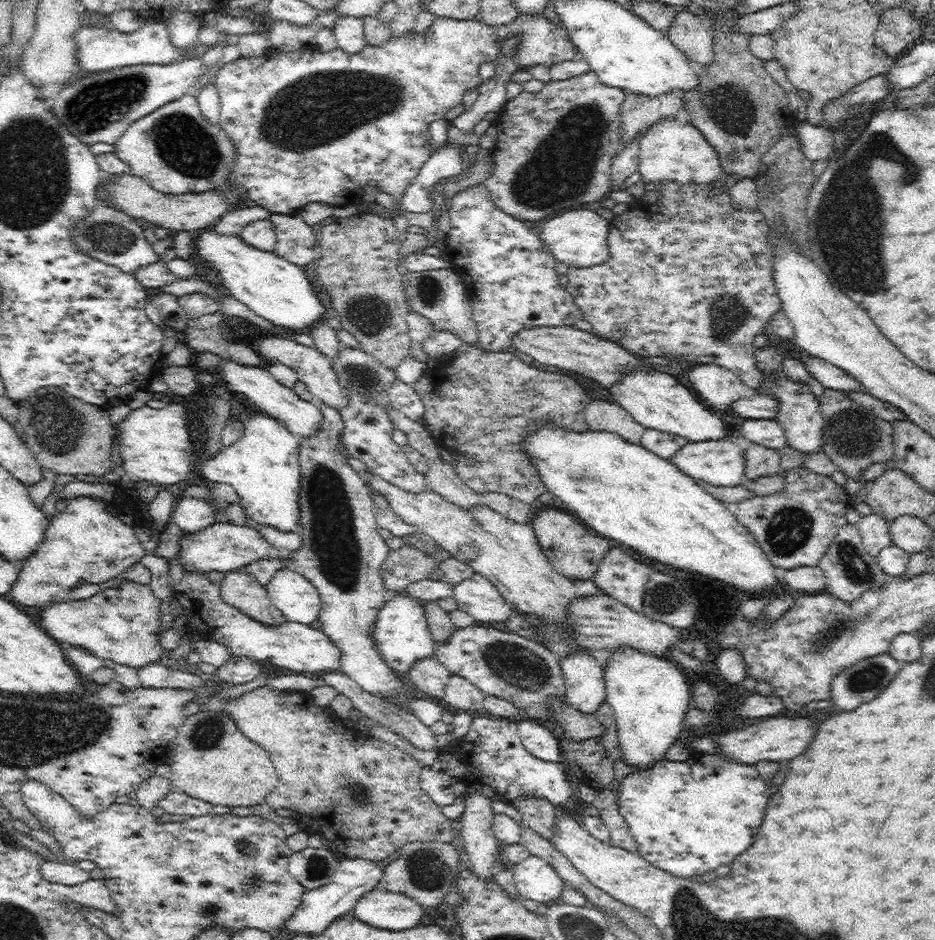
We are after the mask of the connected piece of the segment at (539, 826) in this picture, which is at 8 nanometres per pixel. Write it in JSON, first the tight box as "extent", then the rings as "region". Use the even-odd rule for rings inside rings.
{"extent":[517,797,559,842],"region":[[[522,797],[517,802],[523,825],[530,827],[540,836],[551,842],[552,827],[555,823],[556,810],[559,808],[546,798]]]}

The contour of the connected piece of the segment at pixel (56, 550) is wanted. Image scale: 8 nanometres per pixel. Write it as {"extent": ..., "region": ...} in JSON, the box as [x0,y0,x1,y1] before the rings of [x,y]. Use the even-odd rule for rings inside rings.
{"extent":[10,496,144,606],"region":[[[78,496],[62,500],[60,512],[53,516],[46,527],[43,541],[39,542],[34,554],[22,563],[18,580],[10,588],[10,598],[26,606],[36,606],[44,602],[46,604],[64,602],[69,590],[83,584],[100,584],[114,579],[124,574],[136,562],[141,562],[144,547],[136,537],[133,526],[110,515],[106,507],[107,502],[100,497]]]}

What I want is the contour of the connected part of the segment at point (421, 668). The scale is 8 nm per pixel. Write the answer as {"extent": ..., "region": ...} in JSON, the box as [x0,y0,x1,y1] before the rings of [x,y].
{"extent":[408,658,452,698],"region":[[[435,658],[418,660],[409,670],[408,678],[418,690],[433,698],[443,698],[452,674]]]}

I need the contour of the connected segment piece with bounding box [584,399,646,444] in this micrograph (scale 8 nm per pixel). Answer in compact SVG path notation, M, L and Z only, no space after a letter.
M606 399L590 400L584 408L585 421L591 430L607 430L619 434L626 441L639 444L645 426L638 424L634 417L615 401Z

